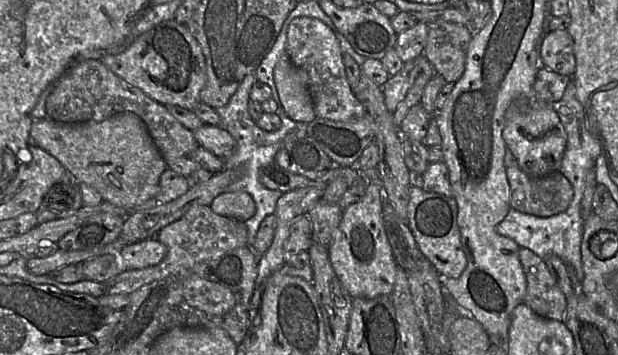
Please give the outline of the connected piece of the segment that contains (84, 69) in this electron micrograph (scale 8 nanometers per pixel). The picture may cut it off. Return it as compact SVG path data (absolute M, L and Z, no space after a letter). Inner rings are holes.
M100 60L73 63L56 81L45 103L47 117L61 123L102 121L114 114L130 111L146 124L156 147L166 162L179 157L190 157L200 147L193 131L183 126L166 107L150 98L139 88L117 76Z

